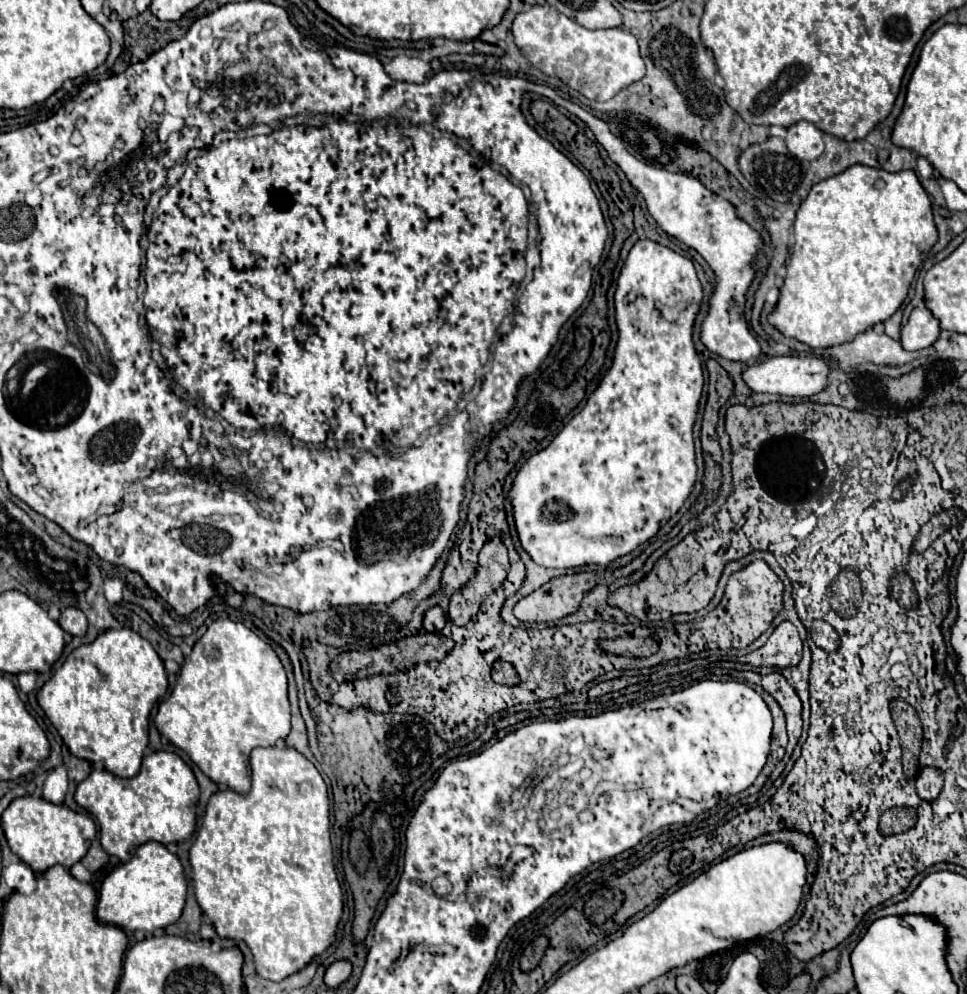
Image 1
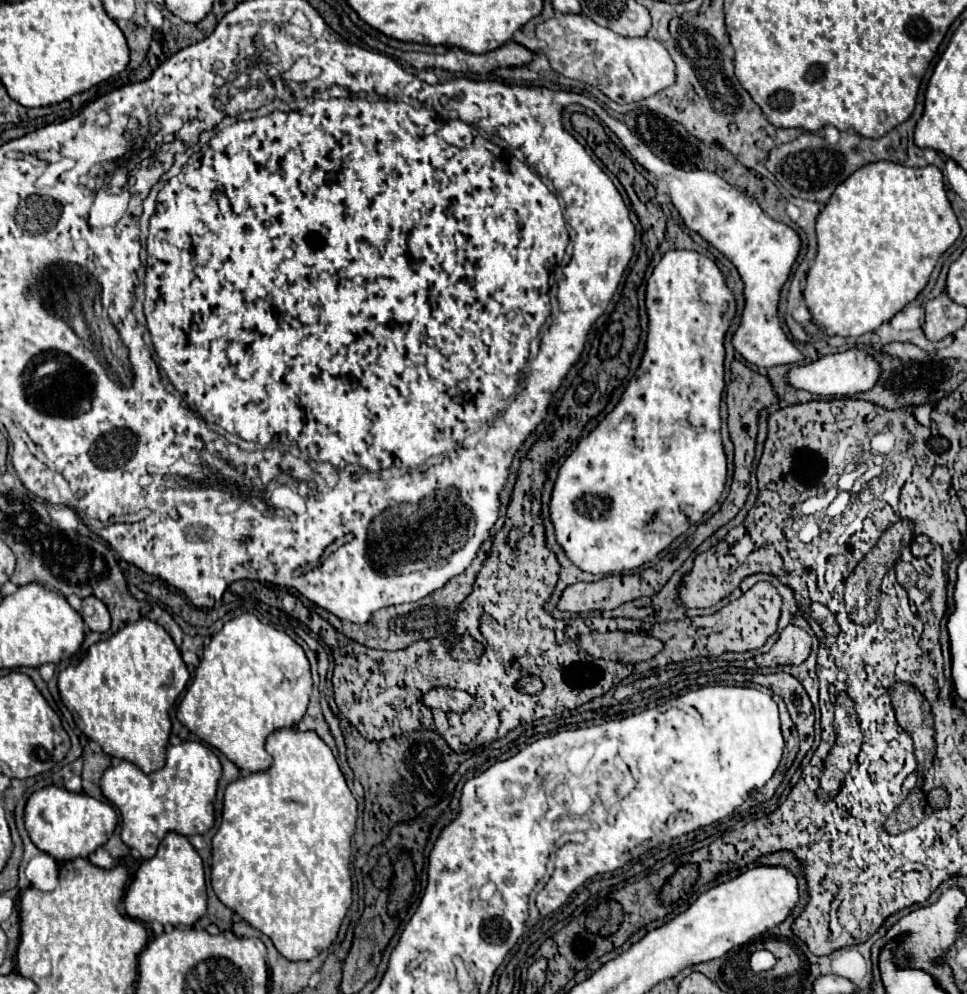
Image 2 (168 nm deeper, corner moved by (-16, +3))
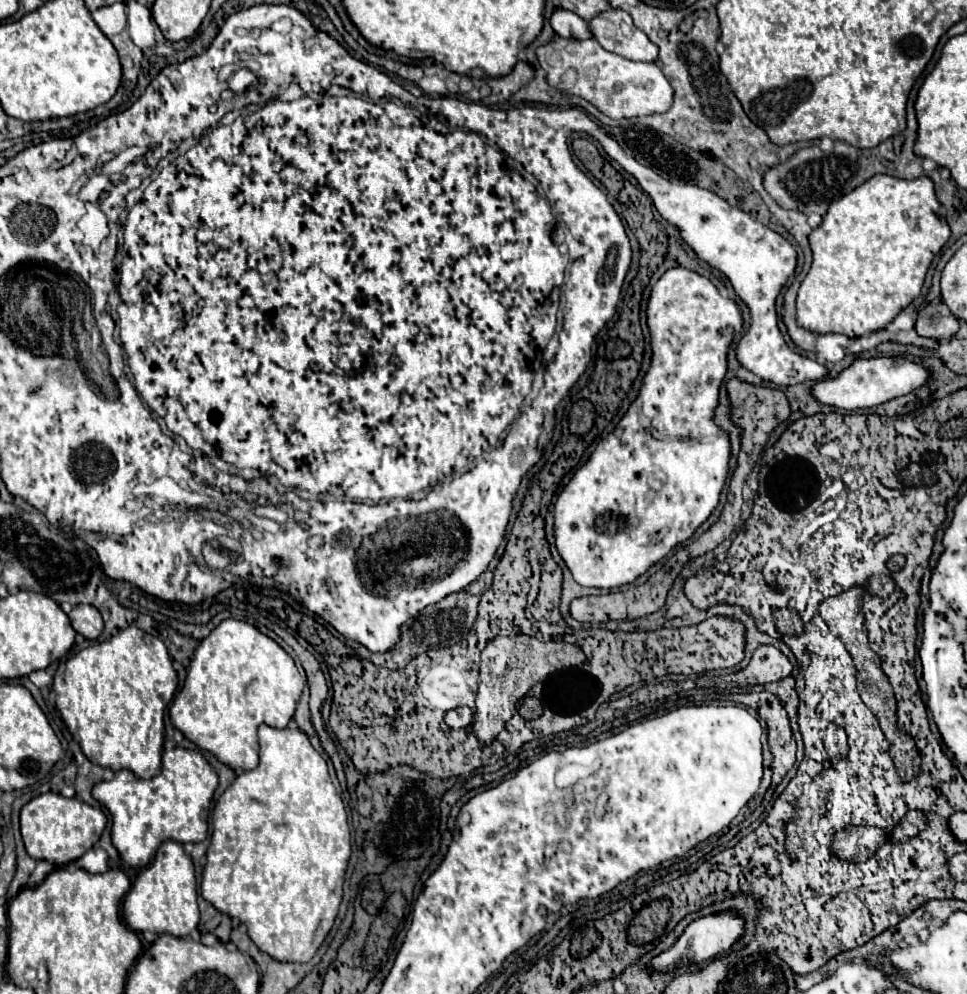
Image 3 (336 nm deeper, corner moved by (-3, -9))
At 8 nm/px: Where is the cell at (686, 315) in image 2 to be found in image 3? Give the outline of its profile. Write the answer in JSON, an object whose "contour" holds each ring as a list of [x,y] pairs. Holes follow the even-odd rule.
{"contour":[[[677,266],[677,268],[669,268],[655,282],[655,286],[653,286],[651,296],[649,296],[649,302],[647,302],[647,326],[649,326],[649,334],[651,334],[653,358],[651,358],[651,364],[649,364],[647,374],[643,376],[643,384],[641,384],[639,396],[631,402],[631,406],[627,408],[625,416],[619,420],[617,428],[613,428],[607,434],[607,438],[603,438],[597,444],[595,452],[587,458],[587,462],[575,470],[575,474],[571,476],[571,480],[565,484],[565,488],[561,490],[561,494],[555,500],[555,508],[553,508],[555,546],[557,546],[563,562],[567,564],[569,572],[573,574],[575,582],[581,584],[581,586],[591,586],[591,588],[619,588],[619,586],[631,584],[637,576],[645,574],[669,550],[673,550],[677,544],[689,540],[695,534],[695,530],[711,516],[711,512],[719,504],[719,494],[721,494],[723,484],[727,480],[729,438],[713,422],[713,412],[715,412],[717,398],[719,398],[719,384],[723,382],[725,372],[727,372],[727,350],[729,350],[729,344],[731,344],[735,332],[741,330],[741,312],[739,312],[737,304],[733,300],[729,300],[729,298],[723,298],[719,294],[719,290],[707,278],[699,276],[697,272],[691,272],[687,268]]]}

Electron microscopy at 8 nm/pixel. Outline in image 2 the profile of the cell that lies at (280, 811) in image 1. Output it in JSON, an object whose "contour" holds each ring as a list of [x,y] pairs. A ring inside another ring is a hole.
{"contour":[[[278,728],[266,738],[266,750],[272,754],[272,766],[262,772],[250,772],[234,782],[228,784],[224,792],[224,812],[222,812],[222,824],[212,840],[212,888],[216,896],[230,908],[234,910],[242,920],[258,928],[262,934],[266,934],[276,950],[284,954],[284,958],[292,960],[310,960],[318,956],[322,950],[326,950],[338,936],[338,928],[342,924],[342,918],[346,916],[350,904],[352,904],[352,880],[350,880],[350,840],[356,830],[356,820],[358,820],[358,804],[344,780],[344,774],[338,768],[338,762],[332,754],[332,750],[324,744],[324,740],[308,730],[300,732],[296,728]]]}

